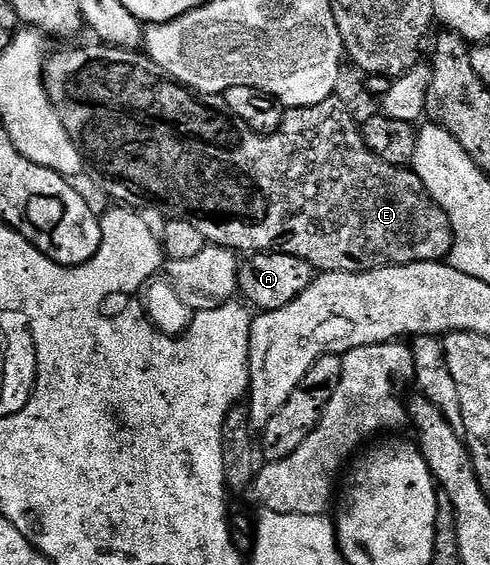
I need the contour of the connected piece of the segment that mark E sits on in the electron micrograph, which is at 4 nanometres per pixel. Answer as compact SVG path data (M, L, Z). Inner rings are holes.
M95 44L84 46L81 50L64 50L61 54L53 53L46 62L44 87L48 98L52 101L55 117L60 117L59 125L65 134L76 143L82 151L83 157L88 158L108 178L116 178L108 186L108 194L117 198L120 204L136 204L157 206L162 213L168 214L169 219L184 218L198 232L202 232L205 243L214 246L225 246L228 250L237 252L272 252L298 256L309 262L320 272L333 270L334 272L366 272L387 266L405 266L419 262L443 262L452 250L452 229L446 212L431 198L416 175L416 171L403 166L386 164L386 160L378 160L374 152L364 142L364 136L358 122L352 119L346 103L340 96L333 96L322 100L322 104L313 106L297 106L289 109L284 115L282 124L272 134L255 134L226 104L223 96L218 94L197 94L174 81L164 69L149 58L147 53L137 52L123 46Z

